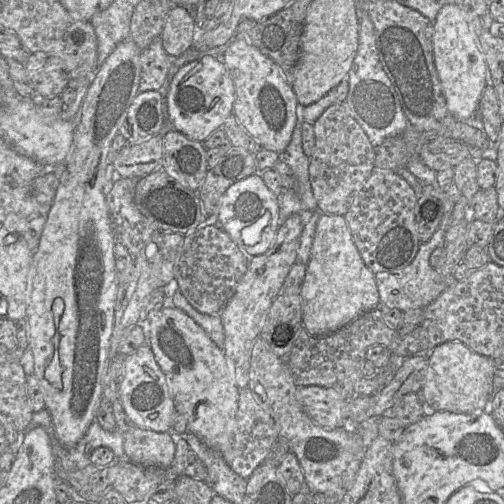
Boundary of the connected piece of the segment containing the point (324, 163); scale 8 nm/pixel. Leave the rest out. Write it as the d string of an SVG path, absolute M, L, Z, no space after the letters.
M334 103L313 123L315 148L309 158L309 179L317 211L344 216L351 198L369 178L375 167L374 147L344 103Z

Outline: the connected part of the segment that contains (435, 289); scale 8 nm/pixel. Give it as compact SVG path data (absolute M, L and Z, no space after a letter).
M400 168L396 173L407 181L418 198L422 193L429 193L440 199L444 207L444 216L438 229L428 242L420 243L416 257L407 267L396 273L380 272L375 274L380 305L397 308L406 312L417 308L425 309L447 289L444 277L431 266L430 256L436 248L444 244L446 232L451 226L451 216L455 207L455 202L439 186L423 186L406 168Z

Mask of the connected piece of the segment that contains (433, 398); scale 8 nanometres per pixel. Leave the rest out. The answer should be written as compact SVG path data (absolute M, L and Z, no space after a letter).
M448 341L436 346L429 354L421 398L435 411L476 413L488 411L493 394L496 362L471 350L461 341Z

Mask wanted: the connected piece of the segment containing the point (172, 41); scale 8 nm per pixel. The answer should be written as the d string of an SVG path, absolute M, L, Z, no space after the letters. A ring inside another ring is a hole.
M173 7L160 35L165 52L179 57L192 48L195 29L195 21L186 8Z

